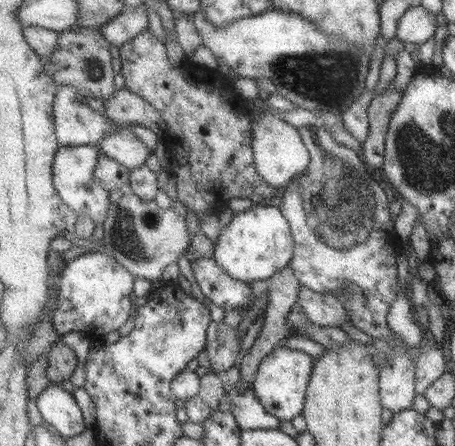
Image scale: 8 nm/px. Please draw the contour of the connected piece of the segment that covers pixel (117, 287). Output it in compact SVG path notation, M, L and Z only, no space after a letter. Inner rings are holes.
M85 252L78 258L67 262L67 266L61 271L59 282L61 296L53 314L55 328L60 335L80 330L91 340L102 339L108 332L117 330L129 317L131 301L128 296L133 286L133 275L123 265L106 255L109 254Z

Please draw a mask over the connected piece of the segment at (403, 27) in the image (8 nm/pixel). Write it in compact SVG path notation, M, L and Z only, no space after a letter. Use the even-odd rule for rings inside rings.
M419 5L412 7L401 16L395 37L401 43L409 42L416 47L424 44L434 35L437 26L435 17Z

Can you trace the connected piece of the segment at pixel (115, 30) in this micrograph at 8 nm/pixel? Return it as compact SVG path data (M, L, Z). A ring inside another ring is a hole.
M144 5L136 8L124 8L117 17L99 28L108 44L119 48L125 42L132 40L148 28L148 14Z

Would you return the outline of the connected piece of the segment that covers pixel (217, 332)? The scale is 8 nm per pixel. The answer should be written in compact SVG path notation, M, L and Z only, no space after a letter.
M210 321L206 328L206 343L204 346L204 352L208 358L211 366L211 372L215 375L224 374L224 371L229 370L231 366L235 366L238 362L239 355L239 343L241 336L237 335L237 328L231 328L225 325L221 321Z

